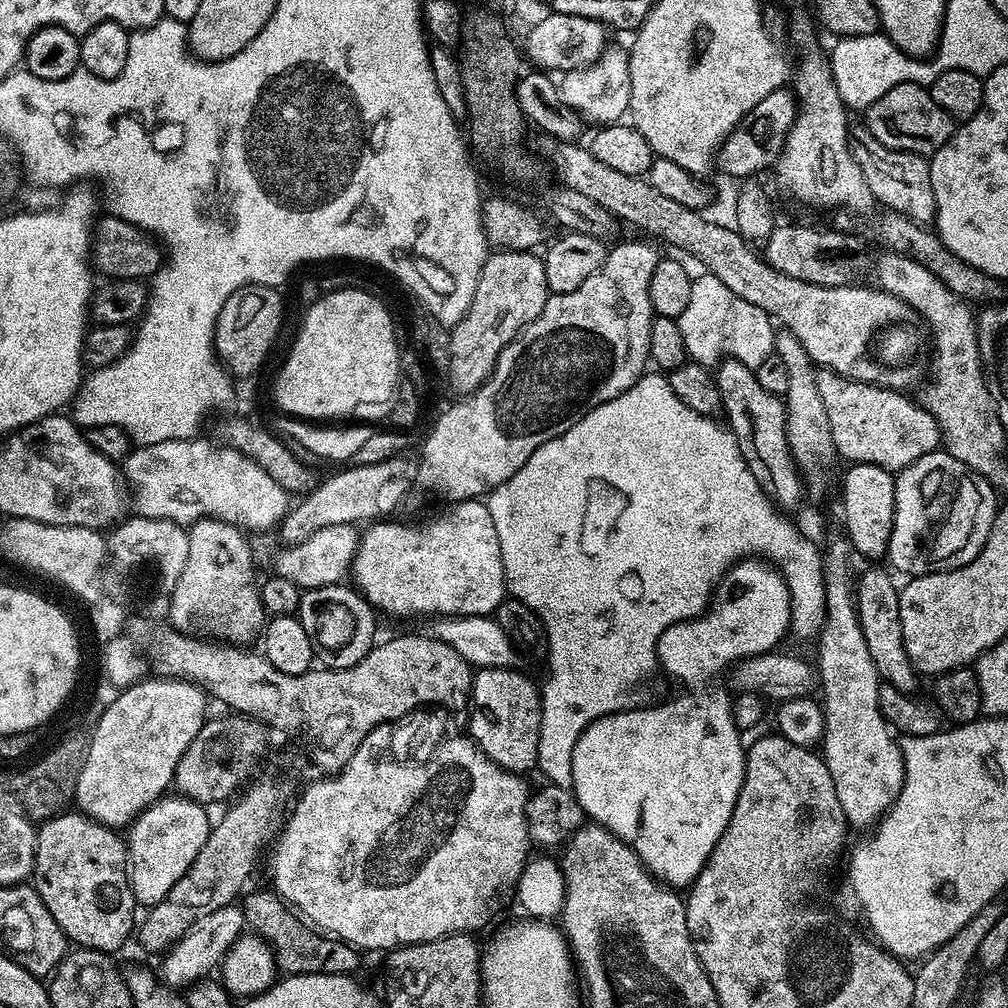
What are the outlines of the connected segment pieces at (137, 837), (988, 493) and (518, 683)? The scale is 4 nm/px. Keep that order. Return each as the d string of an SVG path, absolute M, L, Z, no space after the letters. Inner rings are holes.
M168 794L155 800L132 821L126 832L128 882L137 905L153 906L162 902L186 874L211 834L214 824L212 820L208 821L208 812L209 809L196 800Z
M947 450L920 456L910 466L901 468L896 476L896 513L886 553L887 559L892 559L891 567L897 573L905 572L905 577L911 578L930 572L947 572L949 568L968 564L980 553L989 528L996 522L996 495L998 492L993 485Z
M481 668L472 677L467 735L498 767L525 774L537 767L541 689L516 668Z

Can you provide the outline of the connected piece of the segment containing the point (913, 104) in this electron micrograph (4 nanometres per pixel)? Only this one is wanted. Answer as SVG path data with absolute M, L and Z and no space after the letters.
M899 84L892 90L886 90L882 98L863 109L862 116L863 127L868 128L882 146L913 152L925 158L935 154L954 131L954 117L934 102L931 91L923 84Z

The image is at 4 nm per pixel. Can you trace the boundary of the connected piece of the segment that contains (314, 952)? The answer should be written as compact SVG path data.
M275 891L252 892L242 900L244 923L255 935L260 936L272 947L272 955L276 957L276 966L281 973L294 976L305 976L315 972L326 974L355 973L360 964L361 953L344 940L321 934L309 926L289 905L285 904Z

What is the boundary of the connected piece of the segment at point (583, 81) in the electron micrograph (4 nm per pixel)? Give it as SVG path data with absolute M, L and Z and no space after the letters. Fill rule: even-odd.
M605 47L598 59L565 71L558 80L558 95L568 108L593 125L614 124L625 119L630 102L630 74L628 52L625 49Z

